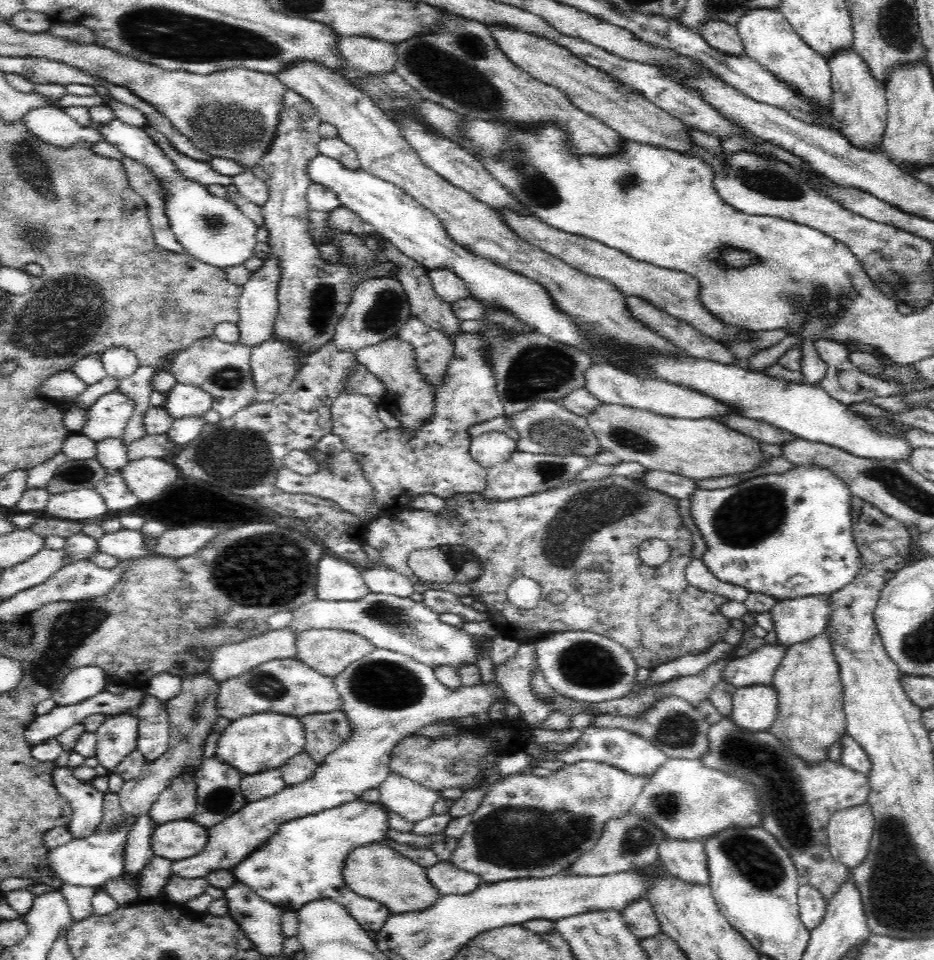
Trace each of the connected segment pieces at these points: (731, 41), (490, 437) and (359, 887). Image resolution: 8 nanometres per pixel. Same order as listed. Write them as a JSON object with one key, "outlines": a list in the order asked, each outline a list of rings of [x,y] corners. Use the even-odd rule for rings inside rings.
{"outlines":[[[[708,20],[700,26],[704,40],[716,50],[732,56],[744,56],[746,51],[737,27],[730,26],[723,20]]],[[[502,432],[482,433],[470,442],[470,454],[482,468],[492,468],[495,464],[508,460],[516,451],[511,437]]],[[[372,843],[348,853],[343,868],[343,879],[352,892],[386,905],[391,914],[395,915],[431,907],[441,899],[441,894],[432,886],[425,870],[426,867],[420,866],[392,847]]]]}

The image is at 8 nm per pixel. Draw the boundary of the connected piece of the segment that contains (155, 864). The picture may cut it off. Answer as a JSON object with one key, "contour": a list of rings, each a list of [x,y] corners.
{"contour":[[[154,855],[142,868],[140,886],[137,886],[138,902],[161,897],[172,874],[172,860]]]}

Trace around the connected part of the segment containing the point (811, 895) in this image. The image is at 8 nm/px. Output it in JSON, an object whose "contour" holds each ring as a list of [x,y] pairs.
{"contour":[[[802,882],[797,890],[799,913],[804,926],[808,930],[816,928],[826,914],[827,904],[824,895],[810,884]]]}

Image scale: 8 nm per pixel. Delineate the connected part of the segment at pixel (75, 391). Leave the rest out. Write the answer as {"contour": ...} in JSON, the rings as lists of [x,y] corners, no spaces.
{"contour":[[[61,370],[47,378],[38,389],[39,396],[55,402],[75,402],[87,388],[86,382],[82,382],[71,370]]]}

